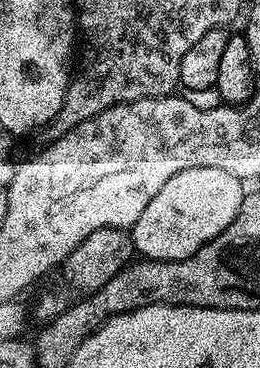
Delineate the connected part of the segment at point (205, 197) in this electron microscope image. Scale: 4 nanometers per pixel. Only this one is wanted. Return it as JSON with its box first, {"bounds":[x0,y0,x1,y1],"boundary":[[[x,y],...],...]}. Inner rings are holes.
{"bounds":[132,169,244,259],"boundary":[[[184,169],[161,187],[160,193],[148,201],[148,209],[140,213],[132,228],[134,250],[148,259],[183,259],[192,257],[208,241],[212,241],[236,217],[244,194],[243,180],[224,173],[224,169]]]}

